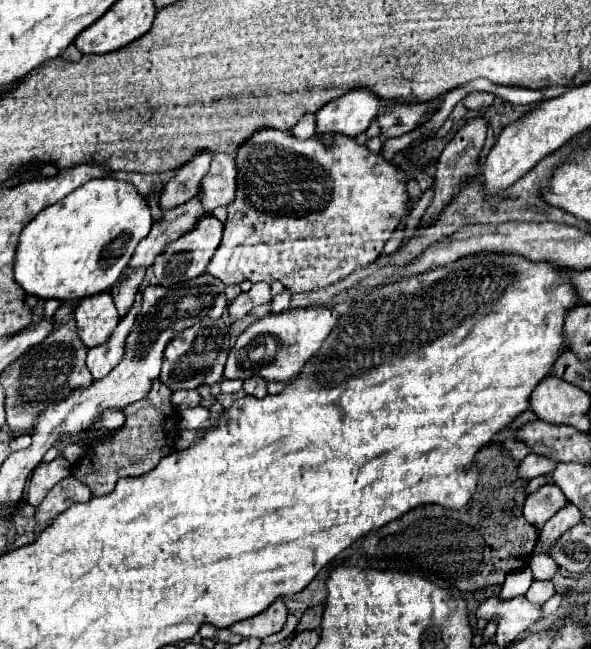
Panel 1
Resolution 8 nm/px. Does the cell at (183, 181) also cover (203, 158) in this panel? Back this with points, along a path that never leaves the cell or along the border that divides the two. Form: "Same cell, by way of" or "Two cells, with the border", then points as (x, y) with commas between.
Same cell, by way of (190, 168)

